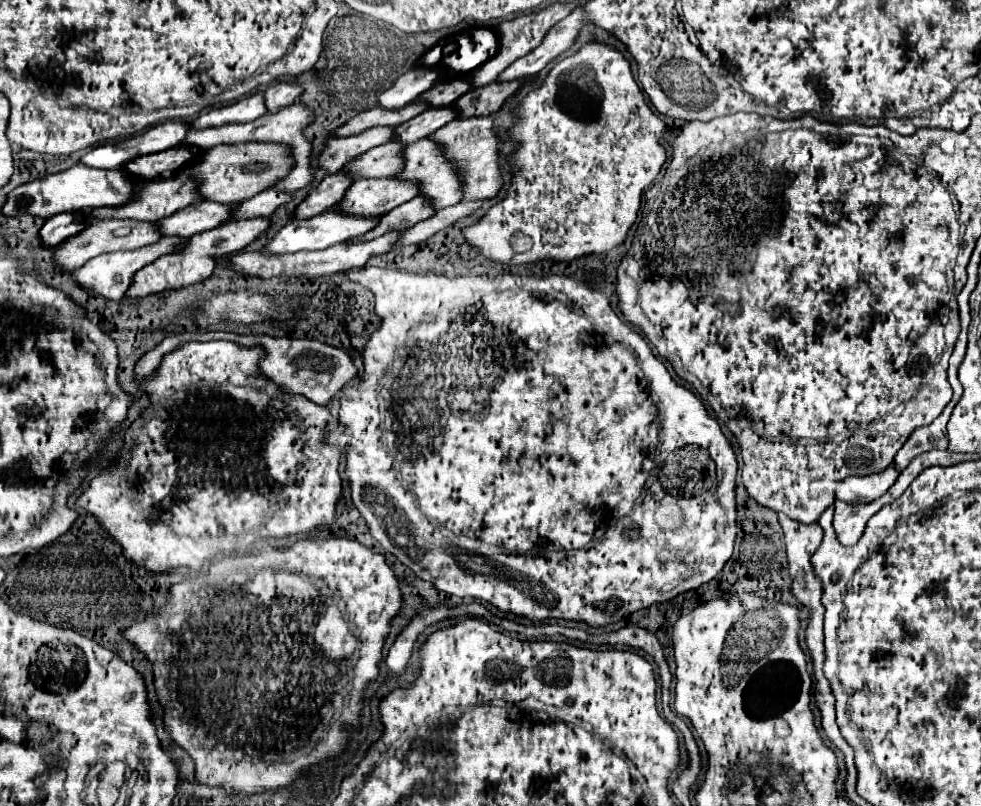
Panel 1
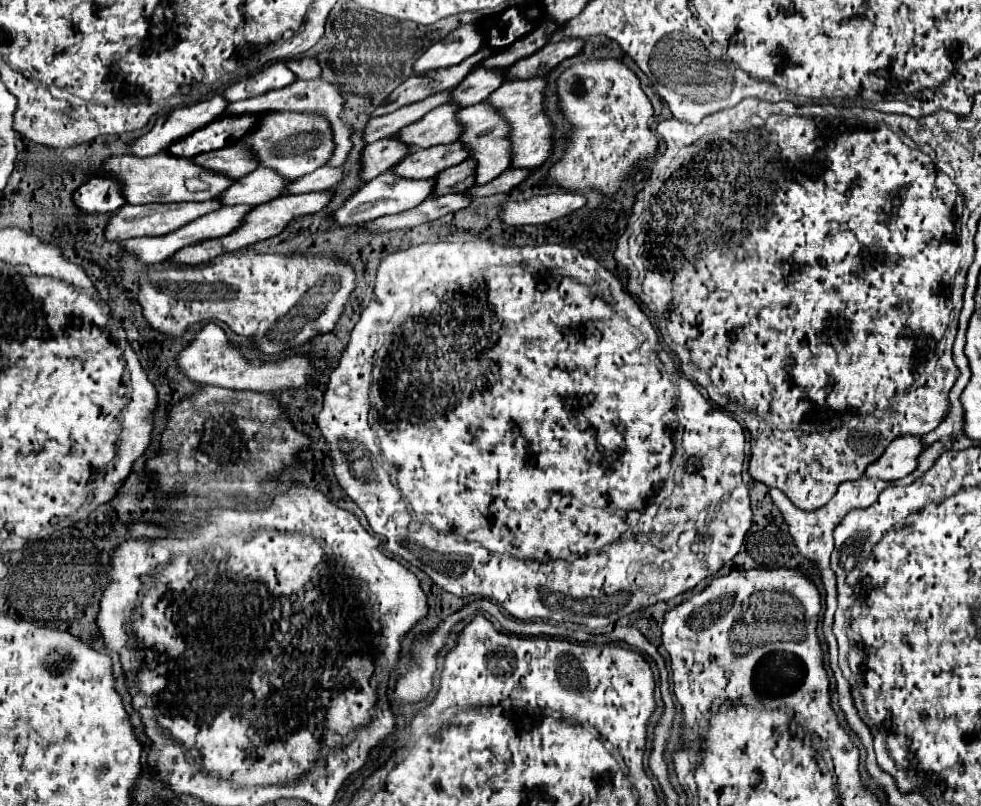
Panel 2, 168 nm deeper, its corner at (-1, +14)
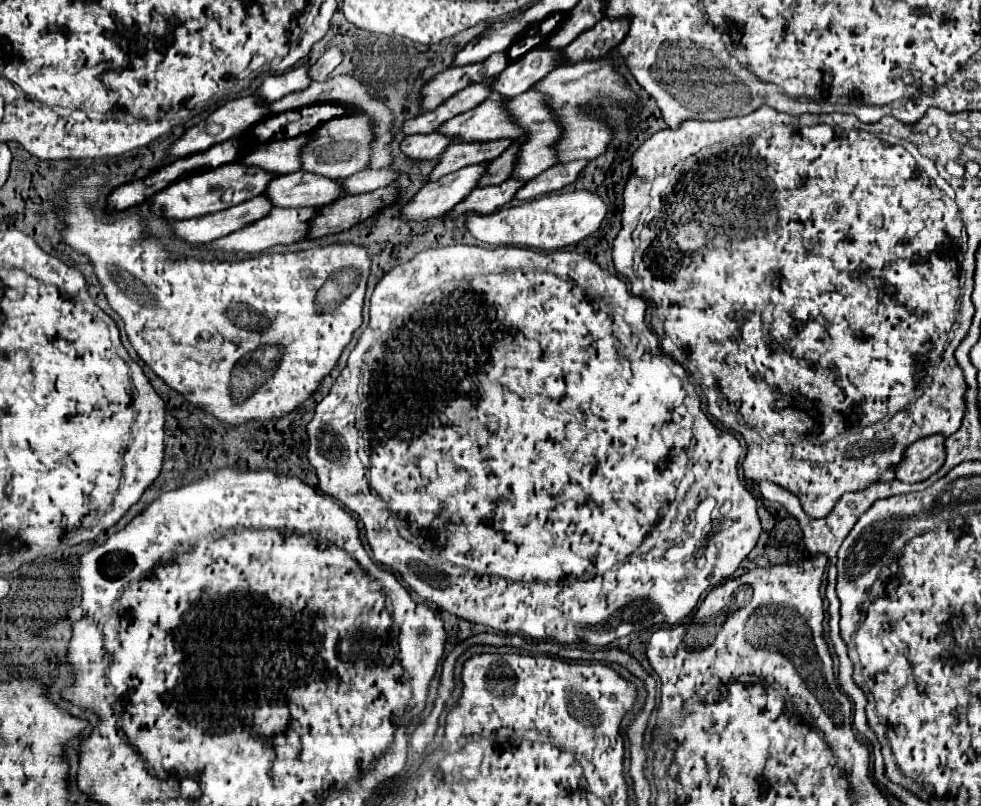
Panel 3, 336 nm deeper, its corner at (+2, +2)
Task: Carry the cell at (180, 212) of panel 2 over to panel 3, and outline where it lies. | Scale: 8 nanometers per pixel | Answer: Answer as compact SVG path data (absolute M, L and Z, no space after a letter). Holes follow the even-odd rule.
M265 196L251 198L241 206L231 206L229 210L221 210L217 214L205 214L201 218L177 220L173 222L173 236L177 240L195 244L195 242L209 242L221 238L241 226L263 218L273 206L267 202Z

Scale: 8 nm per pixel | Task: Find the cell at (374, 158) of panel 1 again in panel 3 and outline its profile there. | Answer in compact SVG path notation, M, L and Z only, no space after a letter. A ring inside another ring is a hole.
M491 94L485 102L481 102L481 106L475 106L465 114L457 114L457 118L441 124L439 130L441 134L453 134L457 142L489 142L497 138L517 140L521 130L507 120L503 112L505 102L507 98Z

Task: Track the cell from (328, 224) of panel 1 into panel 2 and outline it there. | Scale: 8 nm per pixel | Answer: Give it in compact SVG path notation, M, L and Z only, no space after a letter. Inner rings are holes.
M390 170L380 174L378 178L370 180L368 184L364 184L350 200L346 200L346 204L332 216L334 224L360 224L360 222L370 222L376 220L380 216L388 216L388 214L398 214L404 210L410 210L418 204L422 204L434 190L436 186L436 178L428 178L428 180L408 180L408 178L400 178L396 174L392 174Z

